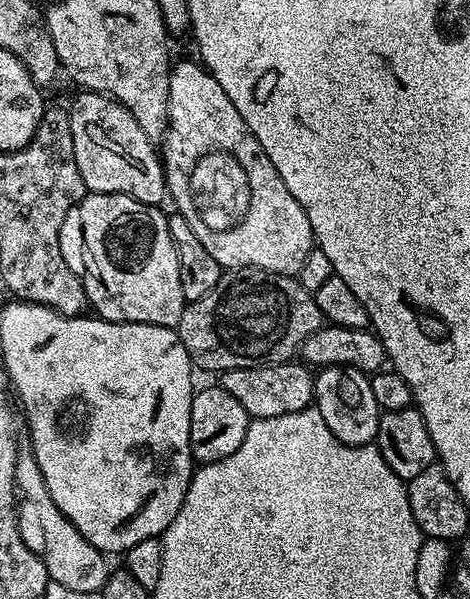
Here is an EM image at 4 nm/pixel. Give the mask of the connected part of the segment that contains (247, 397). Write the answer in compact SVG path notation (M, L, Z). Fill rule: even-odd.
M305 363L273 364L272 366L252 366L233 368L221 373L220 387L228 390L240 406L253 419L280 418L280 414L296 414L311 407L314 401L315 373Z

